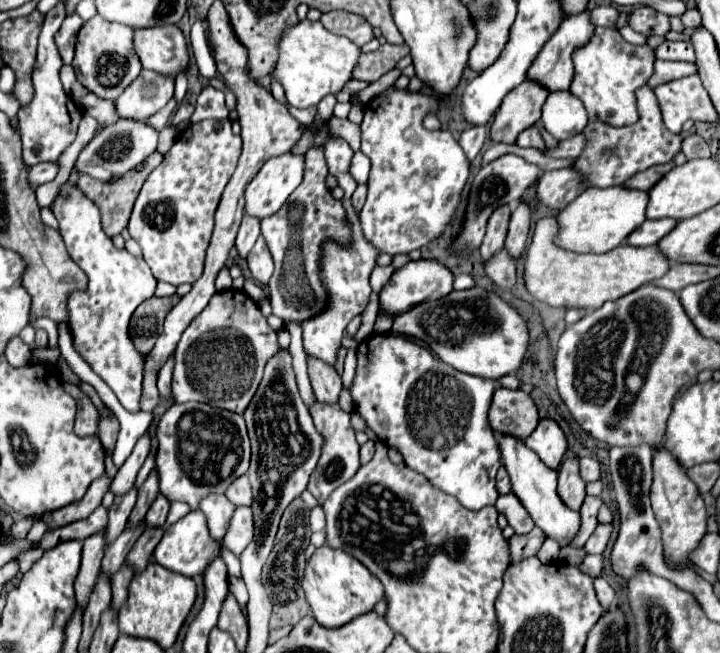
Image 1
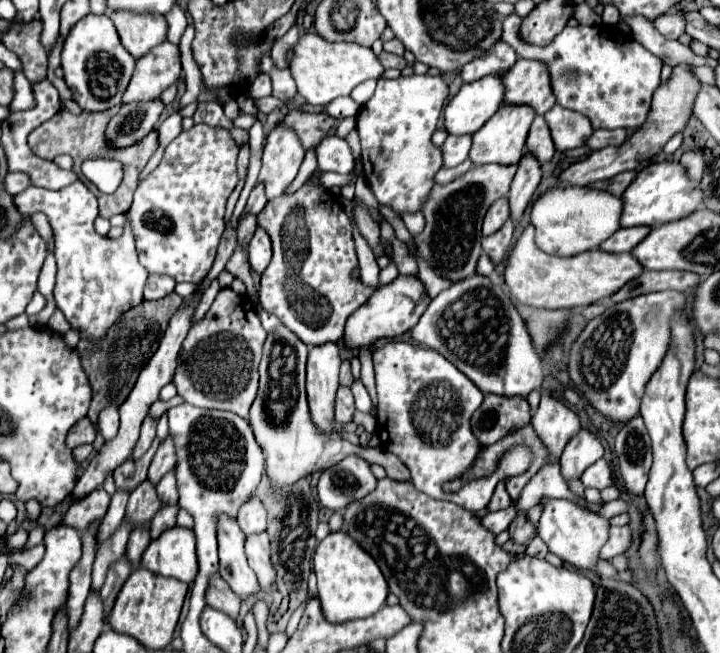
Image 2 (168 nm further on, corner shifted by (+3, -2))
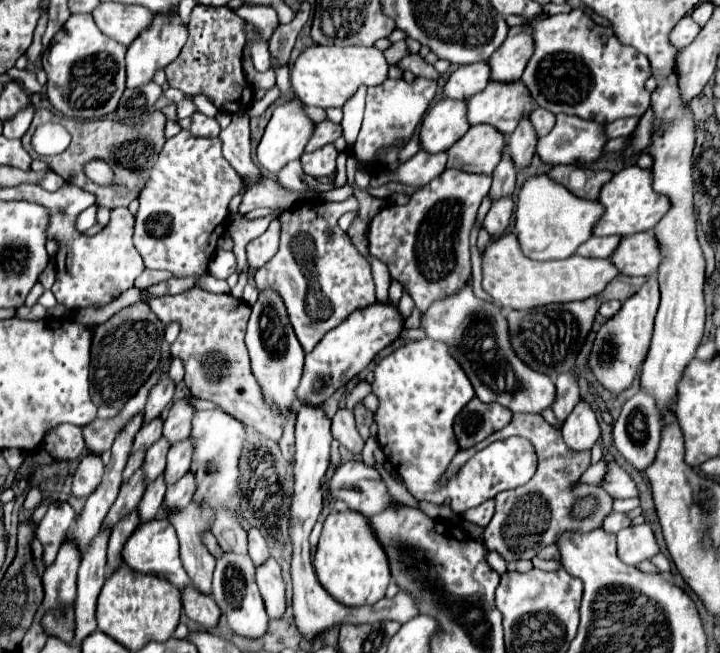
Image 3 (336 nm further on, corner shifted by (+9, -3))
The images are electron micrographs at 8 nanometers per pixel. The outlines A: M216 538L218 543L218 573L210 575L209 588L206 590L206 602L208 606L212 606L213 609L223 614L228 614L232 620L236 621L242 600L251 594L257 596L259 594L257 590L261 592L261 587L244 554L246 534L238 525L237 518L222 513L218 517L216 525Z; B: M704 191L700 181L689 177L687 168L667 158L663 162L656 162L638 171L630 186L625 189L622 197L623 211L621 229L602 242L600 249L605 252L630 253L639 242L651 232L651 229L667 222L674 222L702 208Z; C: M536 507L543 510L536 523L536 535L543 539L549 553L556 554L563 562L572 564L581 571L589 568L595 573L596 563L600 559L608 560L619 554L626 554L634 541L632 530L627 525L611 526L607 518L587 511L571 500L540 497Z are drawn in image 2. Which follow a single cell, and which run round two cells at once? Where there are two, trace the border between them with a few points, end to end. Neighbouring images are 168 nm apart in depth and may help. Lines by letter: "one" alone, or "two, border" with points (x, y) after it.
A: two, border (218, 572), (225, 583), (242, 599)
B: two, border (622, 227), (649, 225), (652, 228)
C: two, border (610, 525), (608, 535), (599, 548), (598, 556), (600, 558)

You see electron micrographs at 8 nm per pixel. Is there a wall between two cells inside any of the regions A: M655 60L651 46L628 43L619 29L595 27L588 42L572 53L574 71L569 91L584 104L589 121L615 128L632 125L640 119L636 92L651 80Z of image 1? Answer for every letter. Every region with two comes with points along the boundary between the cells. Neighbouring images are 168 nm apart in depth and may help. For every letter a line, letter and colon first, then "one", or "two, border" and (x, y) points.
A: one

